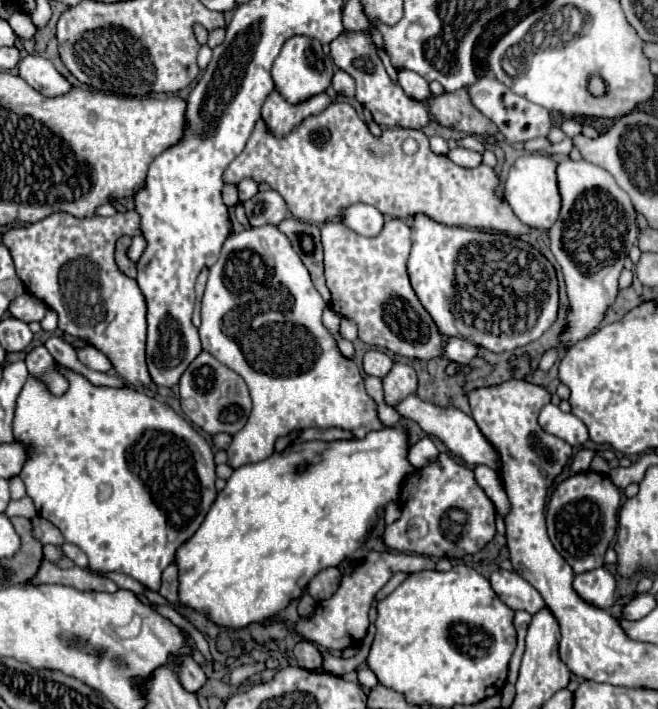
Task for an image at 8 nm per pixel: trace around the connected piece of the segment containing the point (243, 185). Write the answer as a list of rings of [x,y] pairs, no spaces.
[[[244,178],[244,180],[238,184],[238,192],[240,192],[240,202],[246,202],[248,198],[256,196],[256,192],[258,192],[258,182],[252,180],[252,178]]]

